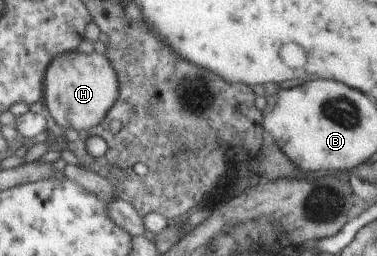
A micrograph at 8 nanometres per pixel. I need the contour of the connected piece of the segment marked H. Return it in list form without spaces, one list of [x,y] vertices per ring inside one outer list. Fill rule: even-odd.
[[[73,50],[58,55],[45,76],[45,104],[56,124],[63,128],[81,129],[99,126],[111,112],[120,96],[120,77],[104,53],[85,54]]]

